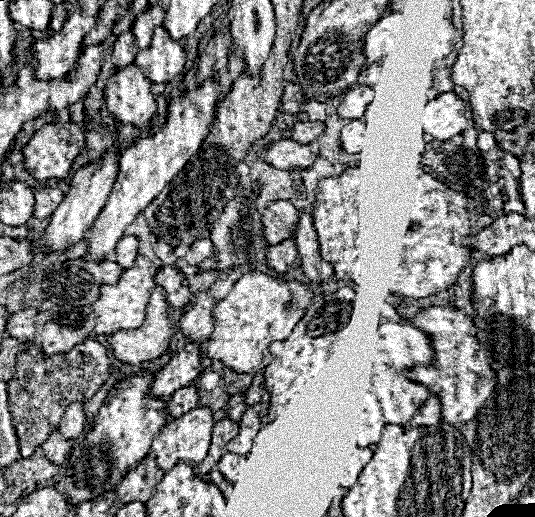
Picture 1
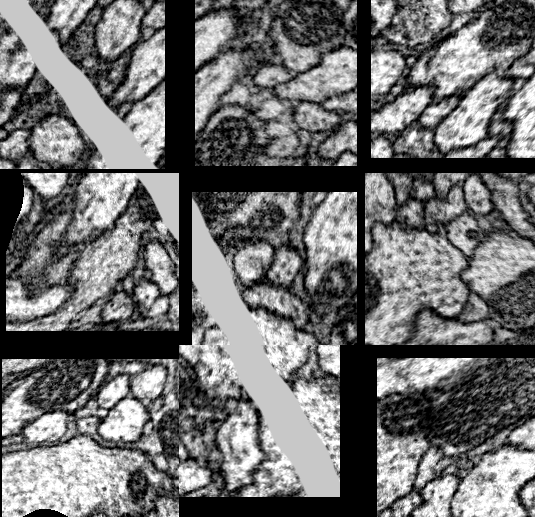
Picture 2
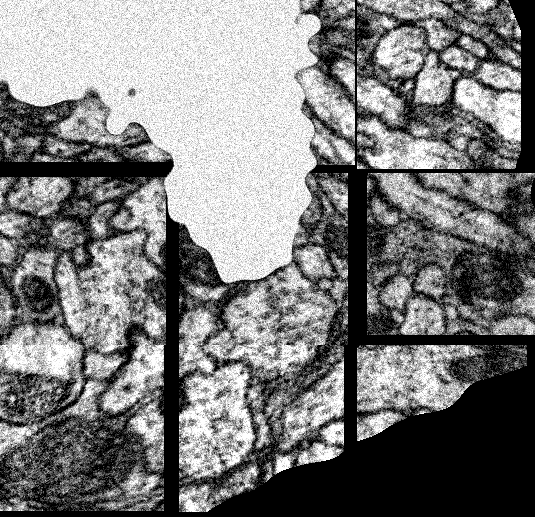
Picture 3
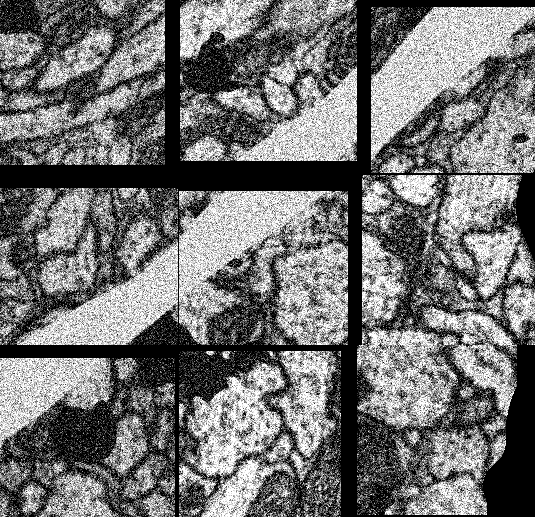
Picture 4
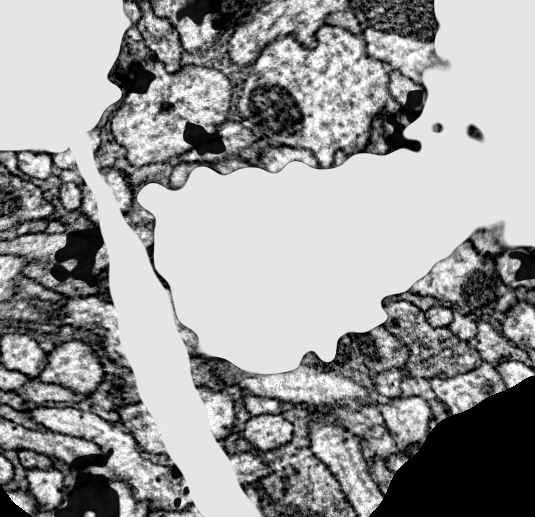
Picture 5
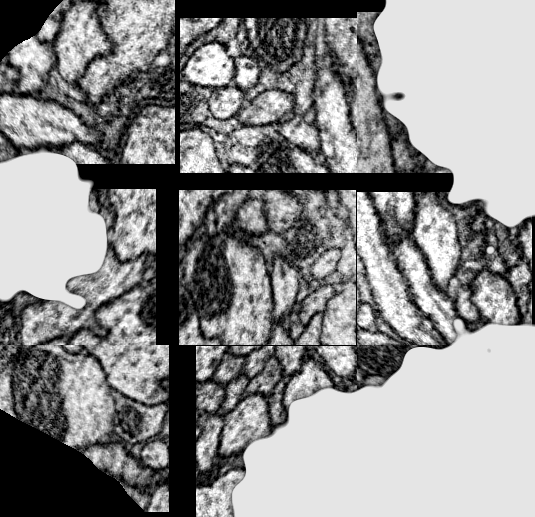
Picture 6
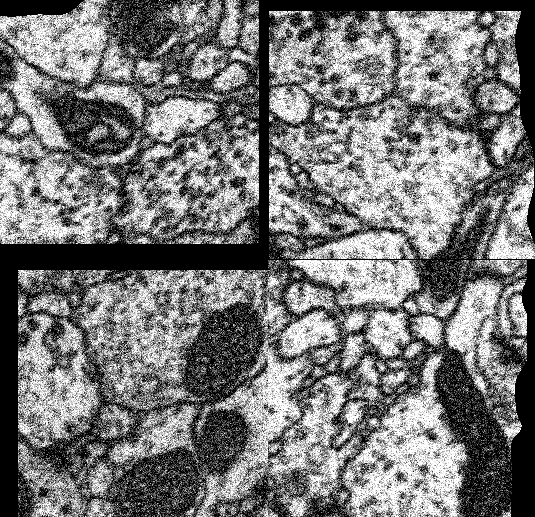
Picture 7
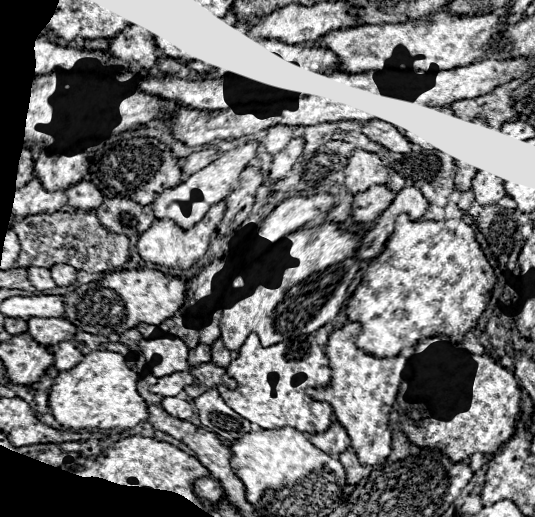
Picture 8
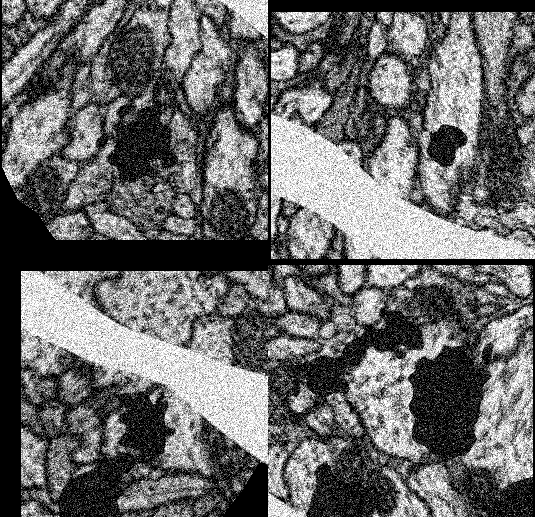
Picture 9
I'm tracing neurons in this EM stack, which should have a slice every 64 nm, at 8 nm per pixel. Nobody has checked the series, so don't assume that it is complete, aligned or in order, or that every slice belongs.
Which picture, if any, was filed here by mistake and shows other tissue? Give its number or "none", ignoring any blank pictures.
7

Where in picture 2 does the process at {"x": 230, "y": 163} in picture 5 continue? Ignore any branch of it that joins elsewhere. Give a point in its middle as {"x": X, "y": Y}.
{"x": 285, "y": 266}

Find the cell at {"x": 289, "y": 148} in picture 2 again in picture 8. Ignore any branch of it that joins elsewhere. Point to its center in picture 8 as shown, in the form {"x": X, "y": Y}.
{"x": 285, "y": 160}

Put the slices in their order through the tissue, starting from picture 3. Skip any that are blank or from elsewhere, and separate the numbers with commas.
3, 8, 6, 4, 9, 2, 1, 5

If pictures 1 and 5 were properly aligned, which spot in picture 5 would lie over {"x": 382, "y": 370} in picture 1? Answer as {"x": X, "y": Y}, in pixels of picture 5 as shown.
{"x": 314, "y": 69}

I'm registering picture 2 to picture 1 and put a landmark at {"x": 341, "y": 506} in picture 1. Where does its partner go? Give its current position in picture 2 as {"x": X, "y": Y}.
{"x": 496, "y": 223}

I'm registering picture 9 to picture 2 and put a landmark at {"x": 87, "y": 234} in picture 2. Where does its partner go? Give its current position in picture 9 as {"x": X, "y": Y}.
{"x": 467, "y": 41}

